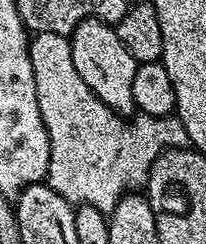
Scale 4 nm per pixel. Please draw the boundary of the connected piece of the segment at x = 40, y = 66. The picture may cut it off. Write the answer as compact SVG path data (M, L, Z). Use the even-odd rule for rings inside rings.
M34 32L29 39L29 57L37 81L37 105L49 137L45 183L72 205L111 212L129 189L146 184L153 161L162 151L188 146L185 125L174 114L136 114L126 119L100 101L97 93L81 81L81 73L73 69L68 36Z

